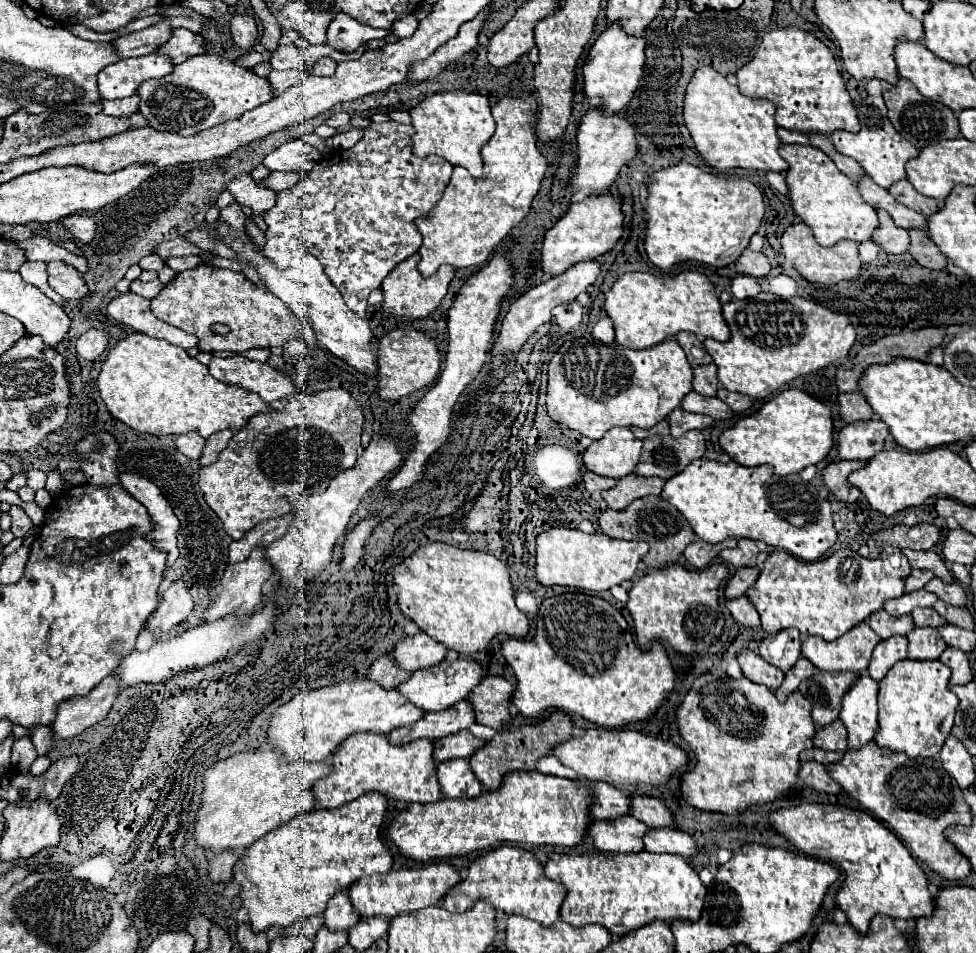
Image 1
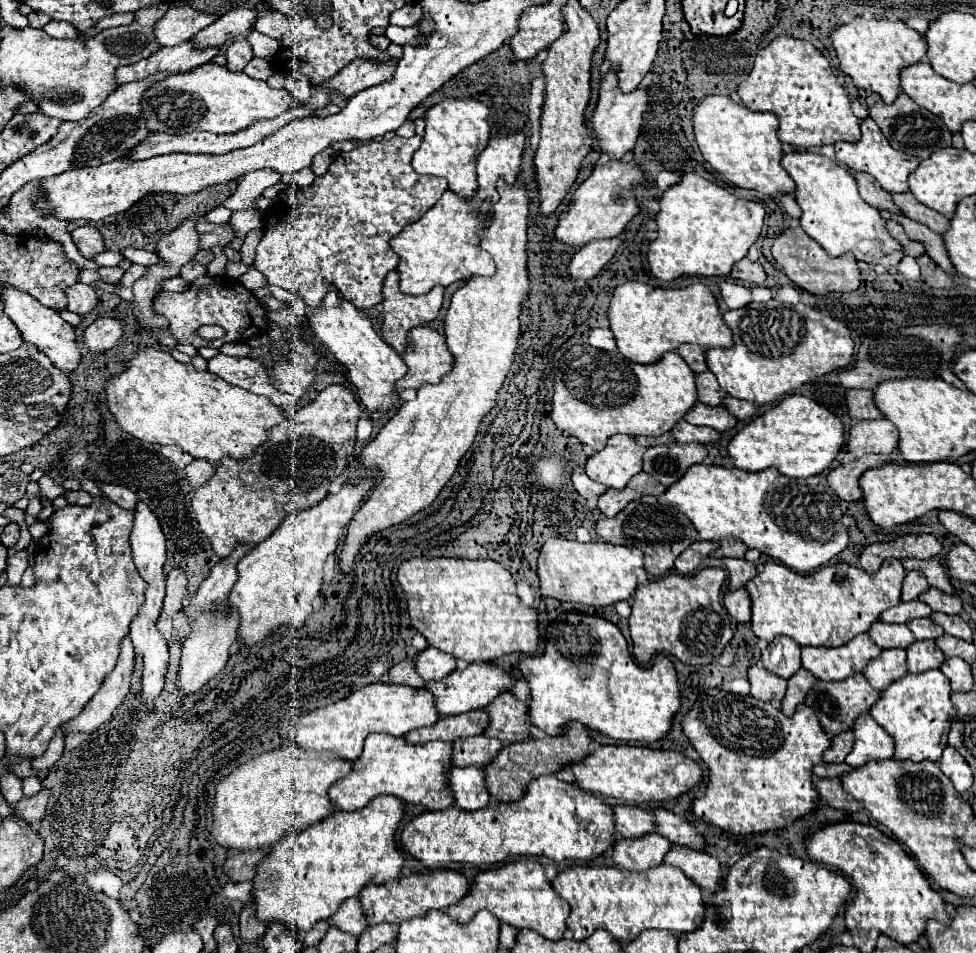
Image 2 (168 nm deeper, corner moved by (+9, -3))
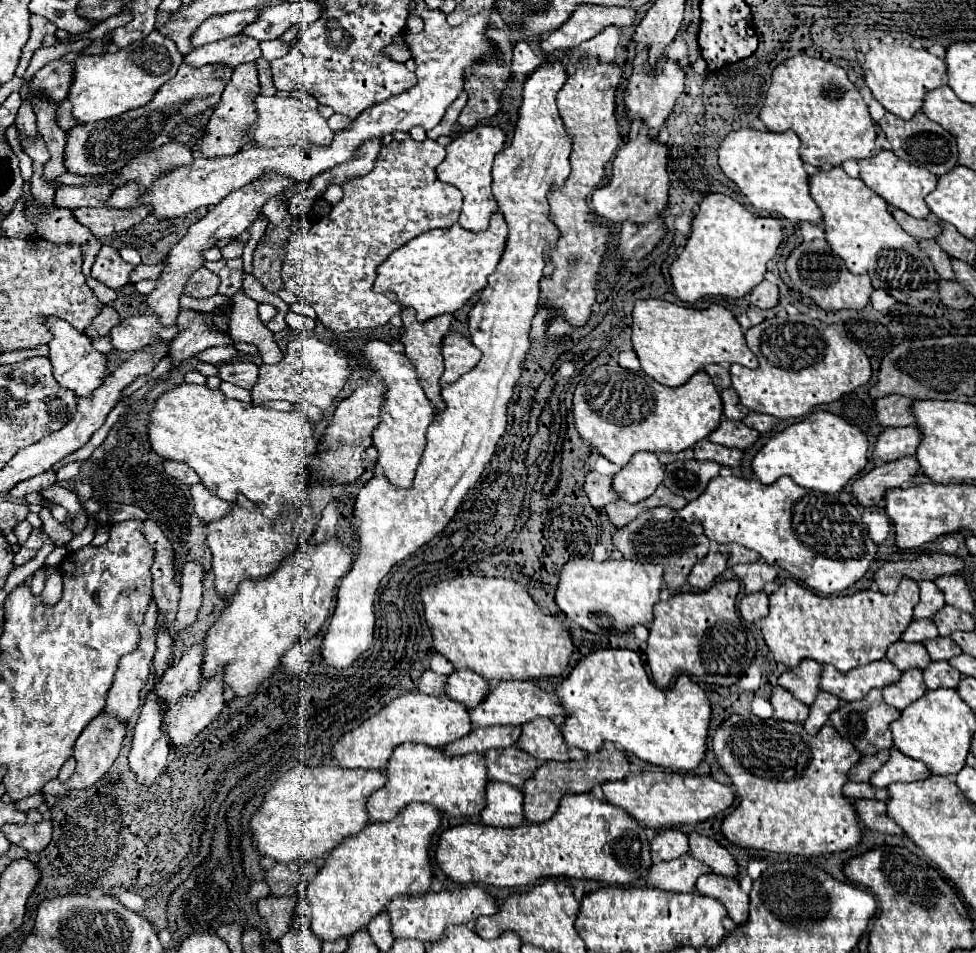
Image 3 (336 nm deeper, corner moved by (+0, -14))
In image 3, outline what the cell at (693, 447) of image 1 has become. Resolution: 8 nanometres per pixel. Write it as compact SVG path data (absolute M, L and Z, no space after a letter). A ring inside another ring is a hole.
M697 459L673 461L665 465L663 485L671 489L675 495L693 501L705 491L709 479L719 475L719 469L721 465L715 461L697 461Z

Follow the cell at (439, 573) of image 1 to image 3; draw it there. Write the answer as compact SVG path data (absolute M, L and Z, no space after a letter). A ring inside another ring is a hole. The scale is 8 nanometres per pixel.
M453 577L421 589L421 601L425 619L431 627L433 647L445 655L455 669L471 669L487 681L501 679L535 679L535 677L559 677L569 663L573 643L567 629L553 617L545 615L529 597L523 585L503 577Z

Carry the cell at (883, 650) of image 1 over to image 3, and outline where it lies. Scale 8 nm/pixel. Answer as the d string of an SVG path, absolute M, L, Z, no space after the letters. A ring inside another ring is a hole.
M903 671L899 683L891 683L891 687L883 687L883 699L891 707L901 711L915 699L923 697L923 691L927 691L927 687L923 683L921 671Z

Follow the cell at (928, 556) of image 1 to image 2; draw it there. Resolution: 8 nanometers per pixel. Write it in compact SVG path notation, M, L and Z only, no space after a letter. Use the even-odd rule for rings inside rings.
M930 558L930 560L902 560L906 570L918 570L926 576L928 584L946 592L946 594L954 594L954 588L950 584L950 576L946 574L946 568L940 564L938 558Z

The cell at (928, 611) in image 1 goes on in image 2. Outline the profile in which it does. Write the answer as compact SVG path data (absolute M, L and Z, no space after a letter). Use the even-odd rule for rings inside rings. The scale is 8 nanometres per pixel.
M922 618L922 620L912 620L908 624L908 628L914 632L916 640L936 640L940 636L944 636L942 626L934 624L930 618Z

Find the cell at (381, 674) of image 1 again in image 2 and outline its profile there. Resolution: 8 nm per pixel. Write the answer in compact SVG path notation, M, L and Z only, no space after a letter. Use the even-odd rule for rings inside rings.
M404 660L400 664L396 664L392 670L390 670L390 682L396 682L396 684L410 684L414 688L424 688L426 682L418 676L416 672L416 666L412 660Z

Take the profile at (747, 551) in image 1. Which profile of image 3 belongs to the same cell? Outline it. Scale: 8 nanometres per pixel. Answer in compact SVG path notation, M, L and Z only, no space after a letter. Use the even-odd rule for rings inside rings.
M733 543L733 545L729 545L729 557L733 563L753 563L759 559L759 553Z

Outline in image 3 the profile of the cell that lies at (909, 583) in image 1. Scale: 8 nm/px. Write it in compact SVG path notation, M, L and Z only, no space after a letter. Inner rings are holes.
M921 581L919 589L921 589L921 599L913 611L915 619L921 619L921 617L931 619L945 605L943 593L937 589L937 585L933 581Z

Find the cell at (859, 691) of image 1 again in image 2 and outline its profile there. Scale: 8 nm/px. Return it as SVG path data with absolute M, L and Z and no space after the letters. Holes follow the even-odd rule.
M862 714L854 726L854 750L846 756L846 764L860 768L866 762L880 762L894 758L894 740L878 726L870 714Z

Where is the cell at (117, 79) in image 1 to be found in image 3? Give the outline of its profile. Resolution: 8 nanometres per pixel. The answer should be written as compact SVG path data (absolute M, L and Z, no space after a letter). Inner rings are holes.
M235 35L235 37L227 37L221 41L203 45L199 49L193 49L191 53L187 53L187 57L183 57L183 63L191 67L203 67L203 65L215 65L215 63L235 67L247 61L255 61L259 55L261 55L259 41L251 37Z

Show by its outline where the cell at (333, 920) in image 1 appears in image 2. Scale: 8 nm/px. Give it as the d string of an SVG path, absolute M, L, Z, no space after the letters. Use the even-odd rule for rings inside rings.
M358 898L346 900L346 904L342 904L342 908L336 912L336 916L332 916L332 924L336 928L342 928L344 932L360 936L368 928L360 900Z

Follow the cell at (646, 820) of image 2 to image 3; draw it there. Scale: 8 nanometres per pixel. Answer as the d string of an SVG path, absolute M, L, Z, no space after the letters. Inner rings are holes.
M679 829L675 831L659 831L651 839L651 859L653 863L675 859L679 855L685 855L689 851L687 835Z

